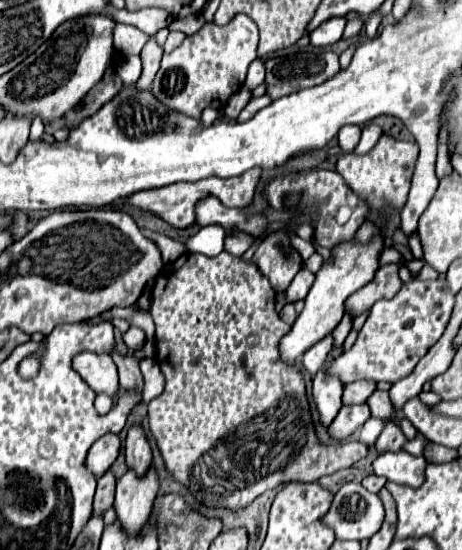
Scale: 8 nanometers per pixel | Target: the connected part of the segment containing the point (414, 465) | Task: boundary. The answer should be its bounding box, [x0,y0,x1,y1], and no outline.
[373,451,425,487]

